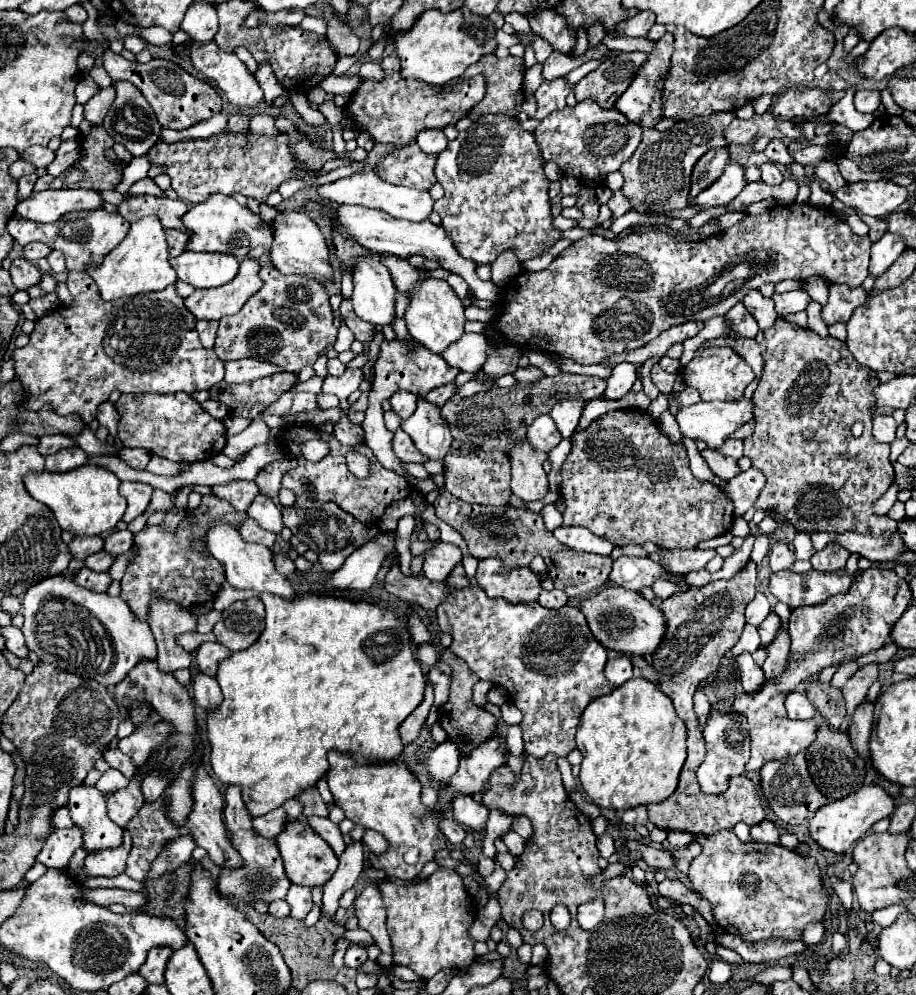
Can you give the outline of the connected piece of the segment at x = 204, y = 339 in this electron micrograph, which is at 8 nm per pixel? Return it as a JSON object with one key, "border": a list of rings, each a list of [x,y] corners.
{"border":[[[197,321],[197,331],[199,331],[199,339],[201,339],[201,345],[205,349],[211,349],[213,347],[213,341],[215,341],[215,335],[217,335],[217,321]]]}

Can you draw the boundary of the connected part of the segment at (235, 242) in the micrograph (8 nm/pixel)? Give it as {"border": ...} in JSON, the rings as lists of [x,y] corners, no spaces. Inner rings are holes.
{"border":[[[209,195],[209,199],[193,205],[185,213],[185,227],[193,231],[187,249],[229,253],[235,255],[239,261],[245,259],[247,253],[255,247],[263,247],[269,253],[269,247],[273,247],[273,223],[275,219],[265,221],[261,213],[253,213],[249,207],[241,207],[229,195]]]}

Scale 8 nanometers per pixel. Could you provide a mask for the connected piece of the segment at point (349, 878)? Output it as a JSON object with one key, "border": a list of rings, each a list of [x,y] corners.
{"border":[[[353,841],[343,855],[339,857],[339,869],[335,875],[325,883],[323,887],[323,907],[321,907],[321,917],[333,919],[335,911],[339,909],[339,899],[341,895],[351,889],[363,869],[363,845],[359,841]]]}

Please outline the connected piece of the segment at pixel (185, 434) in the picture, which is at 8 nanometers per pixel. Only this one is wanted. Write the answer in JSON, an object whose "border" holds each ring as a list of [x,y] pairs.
{"border":[[[189,393],[173,395],[121,395],[115,403],[119,413],[119,441],[123,447],[141,447],[171,461],[205,461],[225,447],[225,427],[221,421],[203,411]]]}

